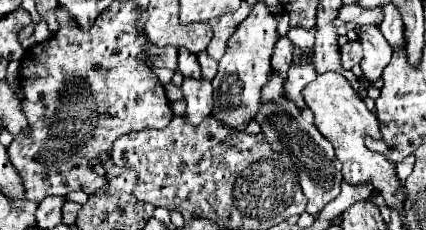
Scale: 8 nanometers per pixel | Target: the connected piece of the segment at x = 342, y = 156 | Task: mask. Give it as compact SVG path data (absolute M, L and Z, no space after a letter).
M326 72L318 74L314 82L310 82L302 90L306 106L314 112L314 124L318 132L334 146L338 160L342 162L342 174L344 180L350 184L360 184L360 182L372 182L374 188L384 196L386 204L390 208L398 208L402 214L402 184L396 178L396 168L392 162L382 158L382 154L372 152L364 146L364 134L380 138L378 136L378 120L376 116L366 108L364 100L354 92L350 82L338 74L338 72Z

